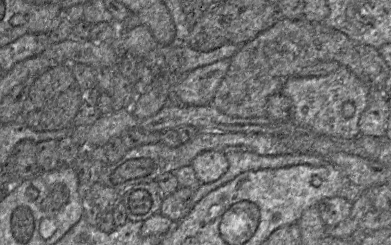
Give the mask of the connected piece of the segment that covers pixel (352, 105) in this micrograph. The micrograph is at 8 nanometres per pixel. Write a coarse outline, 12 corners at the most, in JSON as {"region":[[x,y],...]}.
{"region":[[341,66],[287,78],[291,121],[354,139],[370,86]]}

